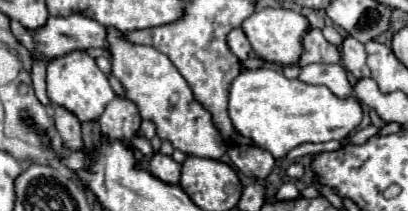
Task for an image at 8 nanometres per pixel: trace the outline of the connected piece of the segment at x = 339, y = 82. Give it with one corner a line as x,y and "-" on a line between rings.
308,64
300,70
298,76
306,84
322,84
330,88
338,98
352,96
352,84
342,64

